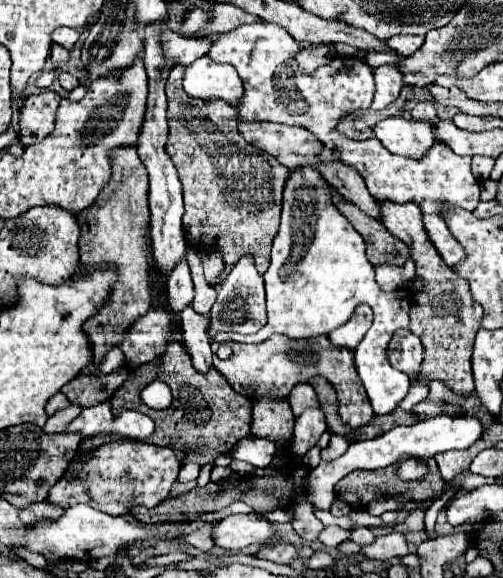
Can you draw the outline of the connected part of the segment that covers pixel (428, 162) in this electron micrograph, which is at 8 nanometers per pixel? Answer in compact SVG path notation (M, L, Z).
M242 25L224 35L210 35L210 39L214 39L214 45L208 55L218 63L234 65L244 81L244 95L236 105L240 121L274 121L308 129L322 143L322 151L318 155L320 163L338 159L356 169L378 203L416 203L422 209L422 221L429 238L444 263L454 267L464 261L465 252L443 219L441 206L474 211L480 203L480 183L470 173L470 157L460 157L446 145L436 143L422 161L414 161L410 157L392 155L378 139L354 141L336 131L342 117L356 109L368 109L374 99L374 75L362 59L336 57L330 65L318 69L318 73L306 77L304 73L298 73L298 67L294 65L294 53L300 49L300 43L280 25Z

